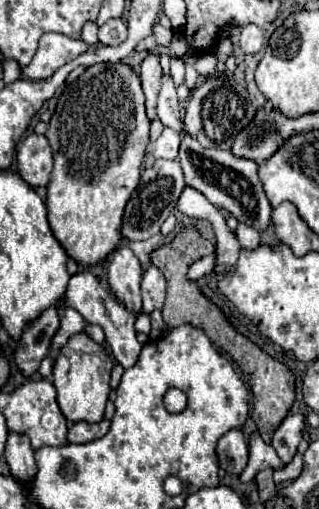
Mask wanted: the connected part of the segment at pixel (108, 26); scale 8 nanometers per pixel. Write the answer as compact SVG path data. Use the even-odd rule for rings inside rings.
M110 19L98 29L98 39L102 45L120 45L128 35L128 29L122 19Z

